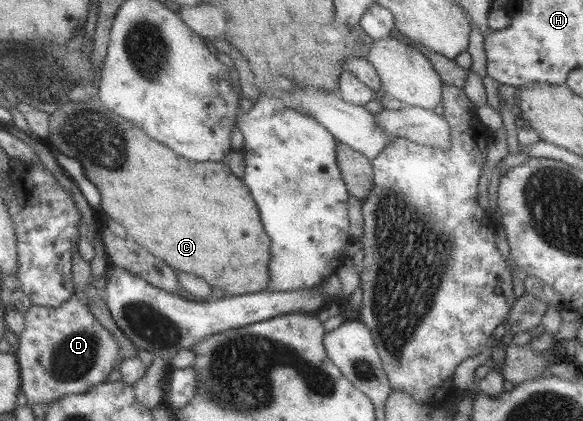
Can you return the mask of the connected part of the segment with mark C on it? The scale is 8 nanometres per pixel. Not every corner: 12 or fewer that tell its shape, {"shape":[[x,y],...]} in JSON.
{"shape":[[96,99],[48,114],[100,209],[227,296],[267,290],[242,178]]}

